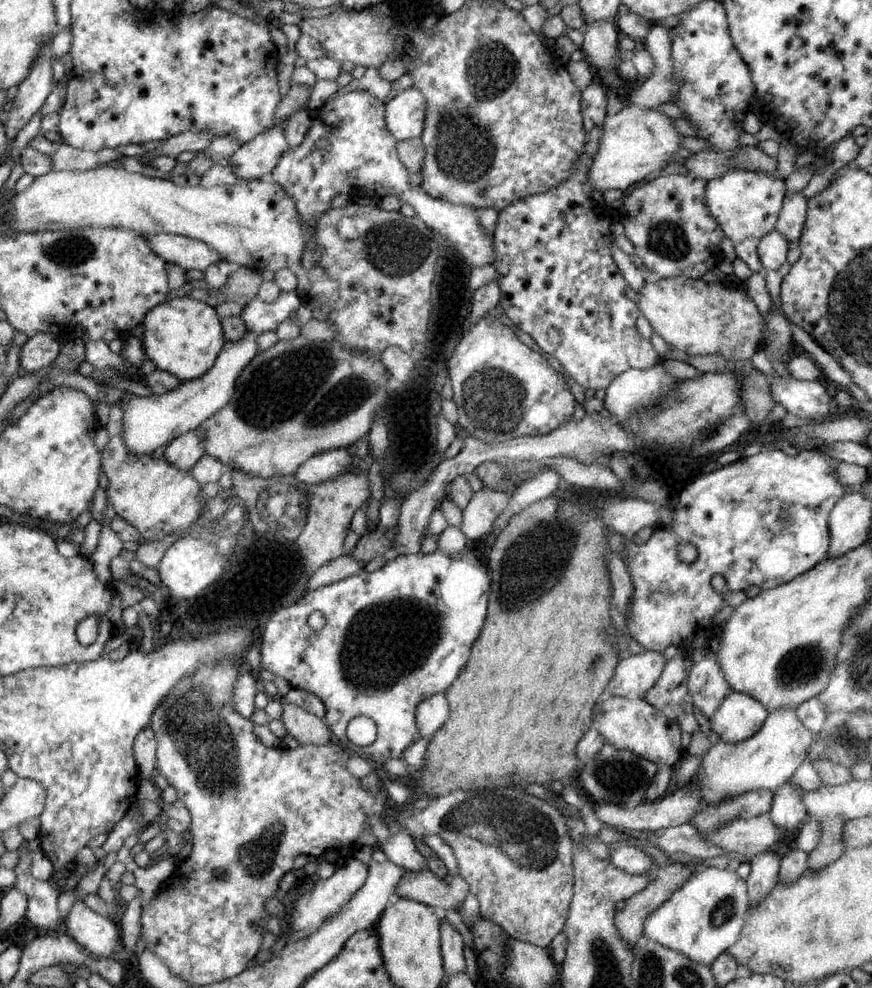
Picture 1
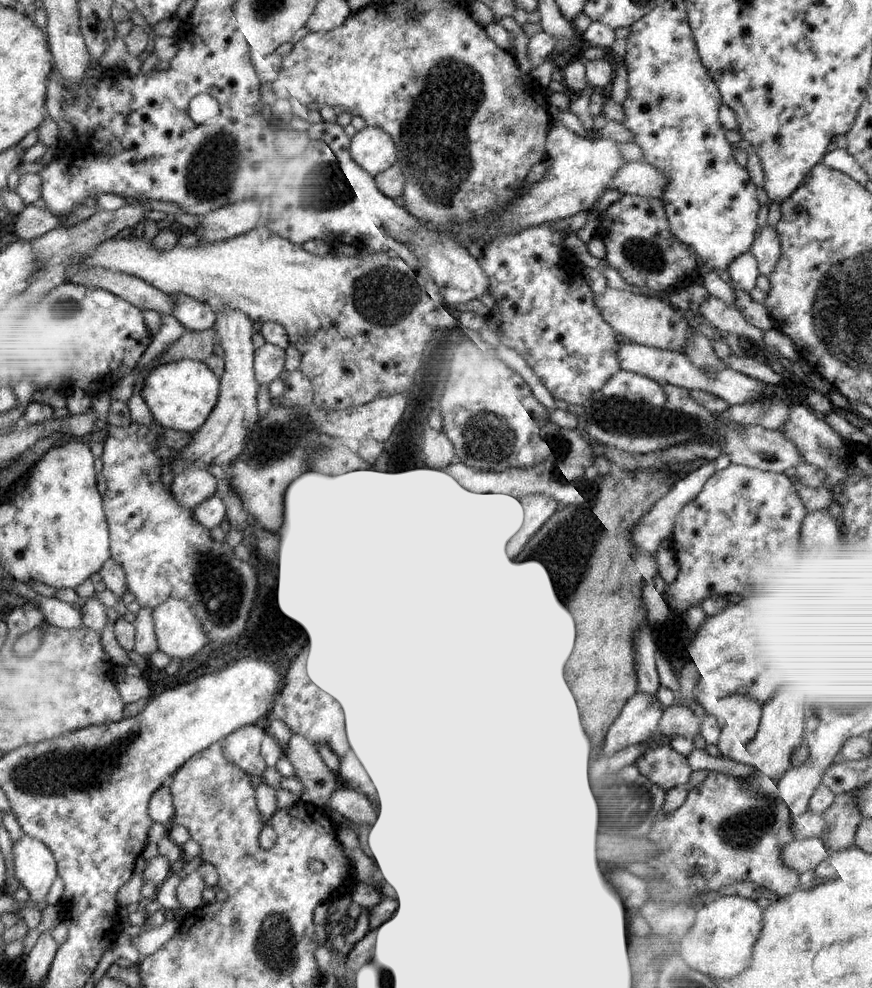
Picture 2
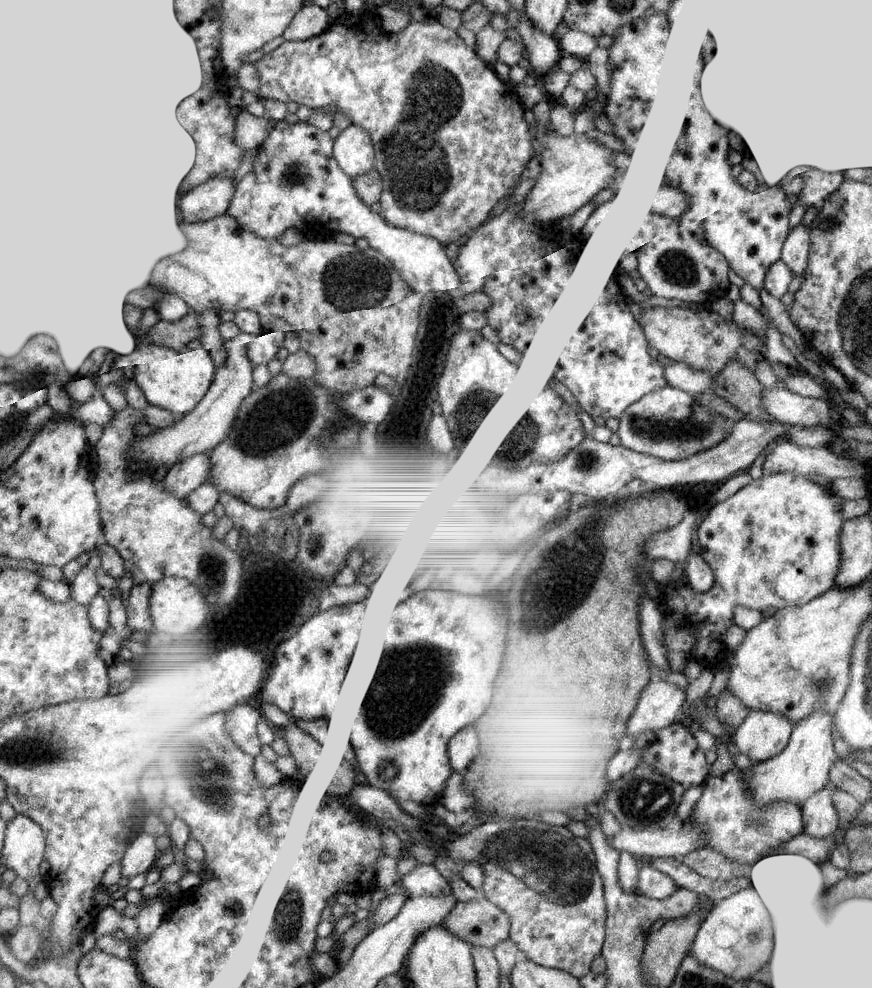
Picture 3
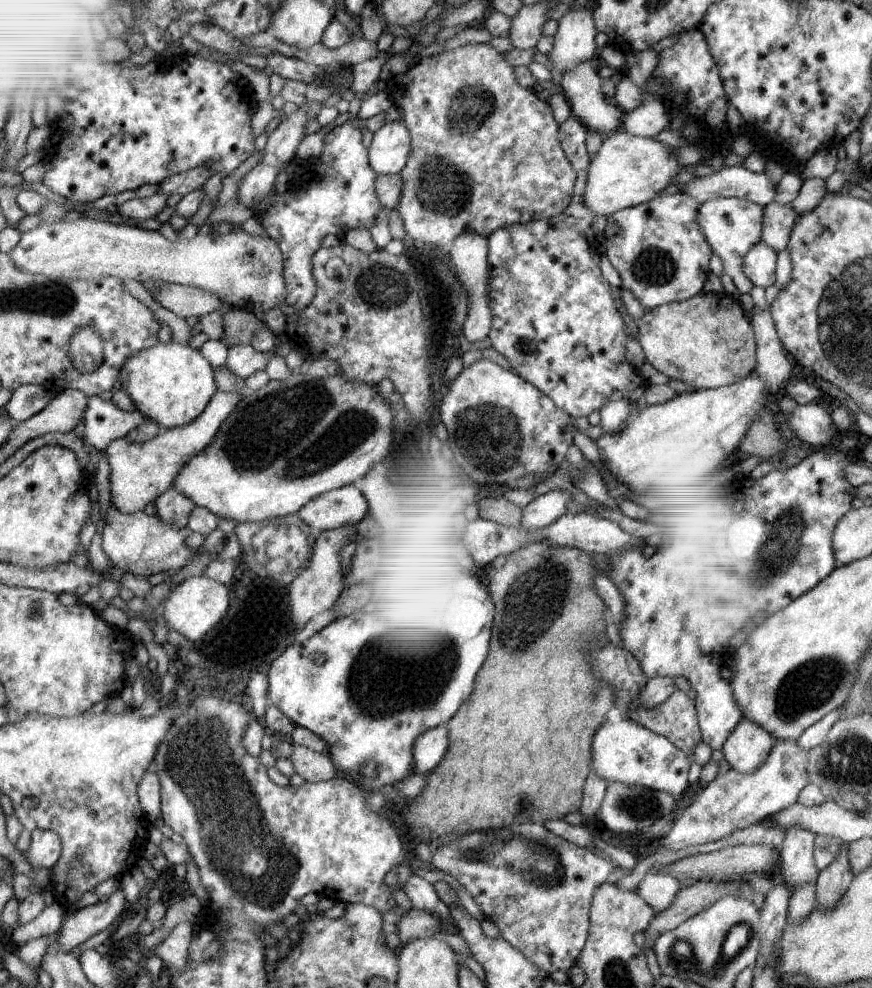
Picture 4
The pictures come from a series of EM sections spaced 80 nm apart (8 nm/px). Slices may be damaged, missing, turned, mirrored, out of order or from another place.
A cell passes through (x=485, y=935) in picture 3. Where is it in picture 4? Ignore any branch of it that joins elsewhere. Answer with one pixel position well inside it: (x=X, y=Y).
(x=416, y=924)

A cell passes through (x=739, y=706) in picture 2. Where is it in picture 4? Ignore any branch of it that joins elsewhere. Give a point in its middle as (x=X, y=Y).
(x=747, y=749)

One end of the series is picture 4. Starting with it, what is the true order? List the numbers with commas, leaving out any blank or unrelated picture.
4, 1, 3, 2

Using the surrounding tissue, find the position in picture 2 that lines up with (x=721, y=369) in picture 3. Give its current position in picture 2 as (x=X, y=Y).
(x=691, y=358)

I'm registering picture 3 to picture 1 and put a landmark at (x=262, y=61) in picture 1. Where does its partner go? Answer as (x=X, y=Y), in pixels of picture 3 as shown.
(x=211, y=100)

